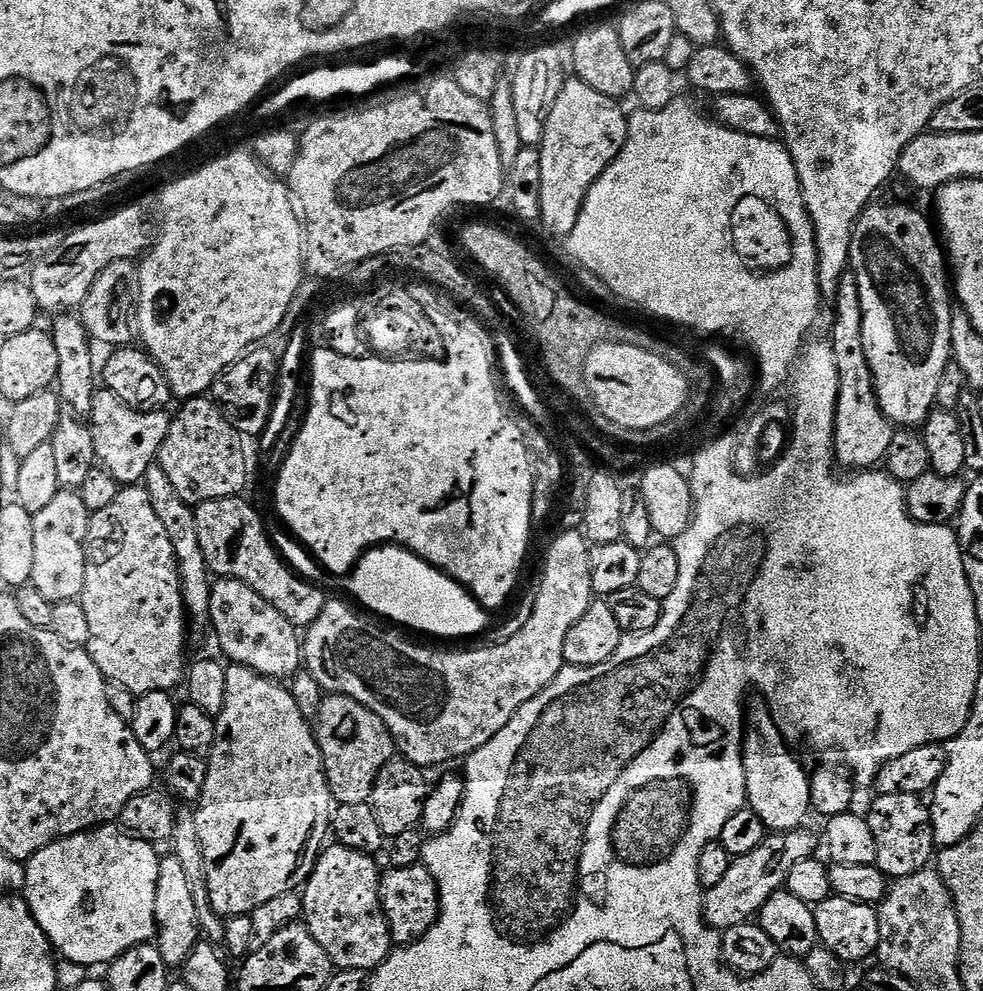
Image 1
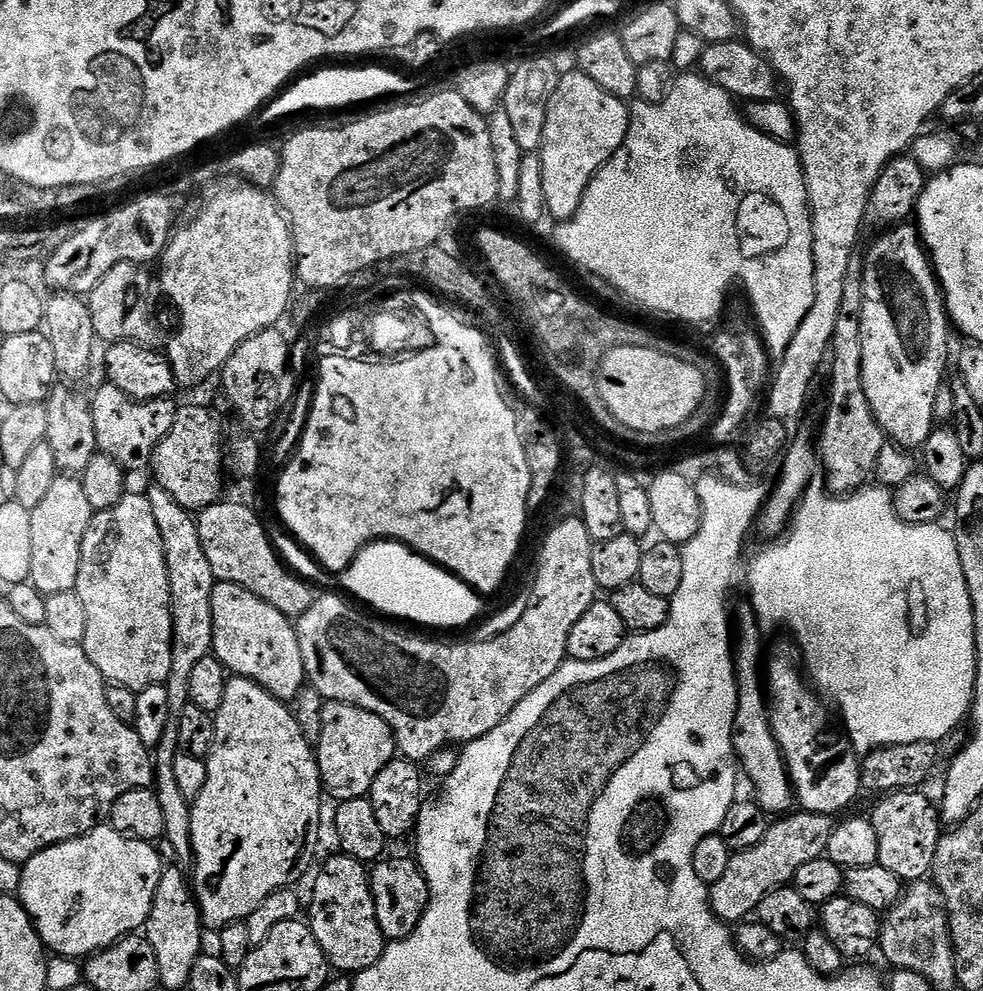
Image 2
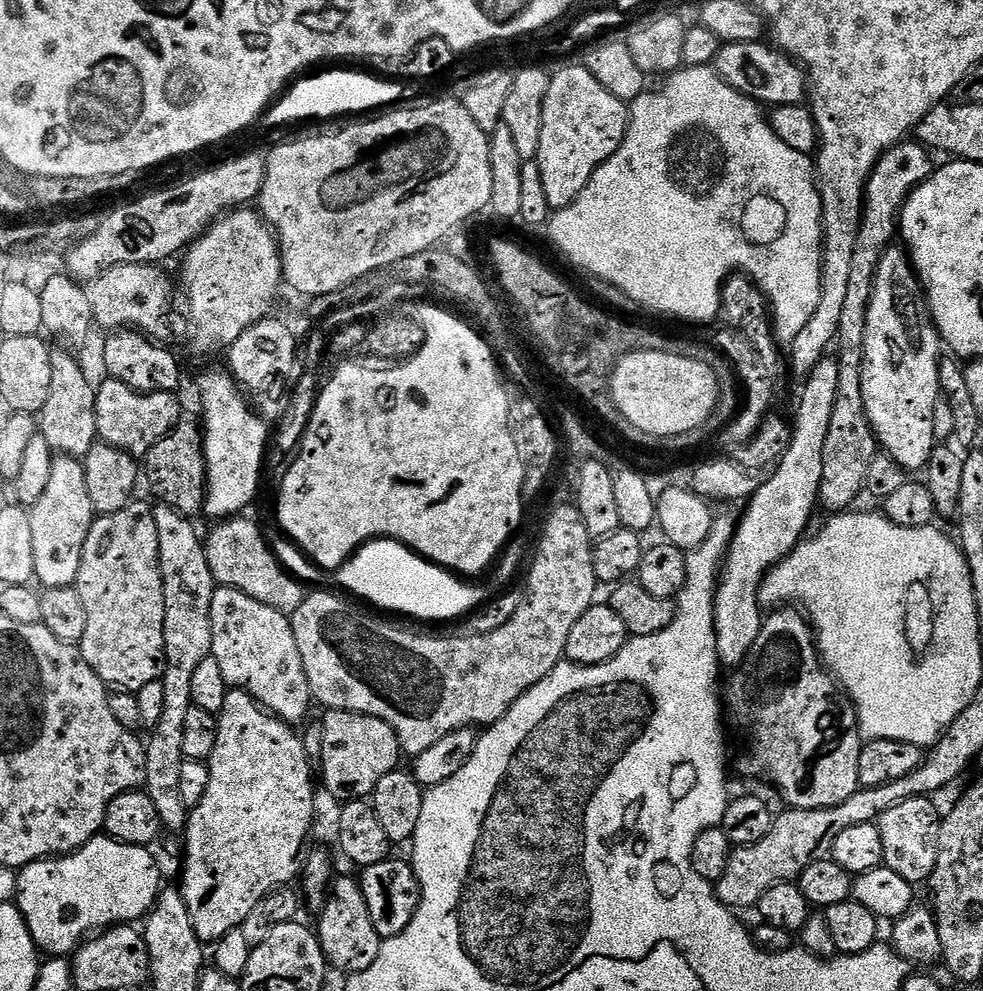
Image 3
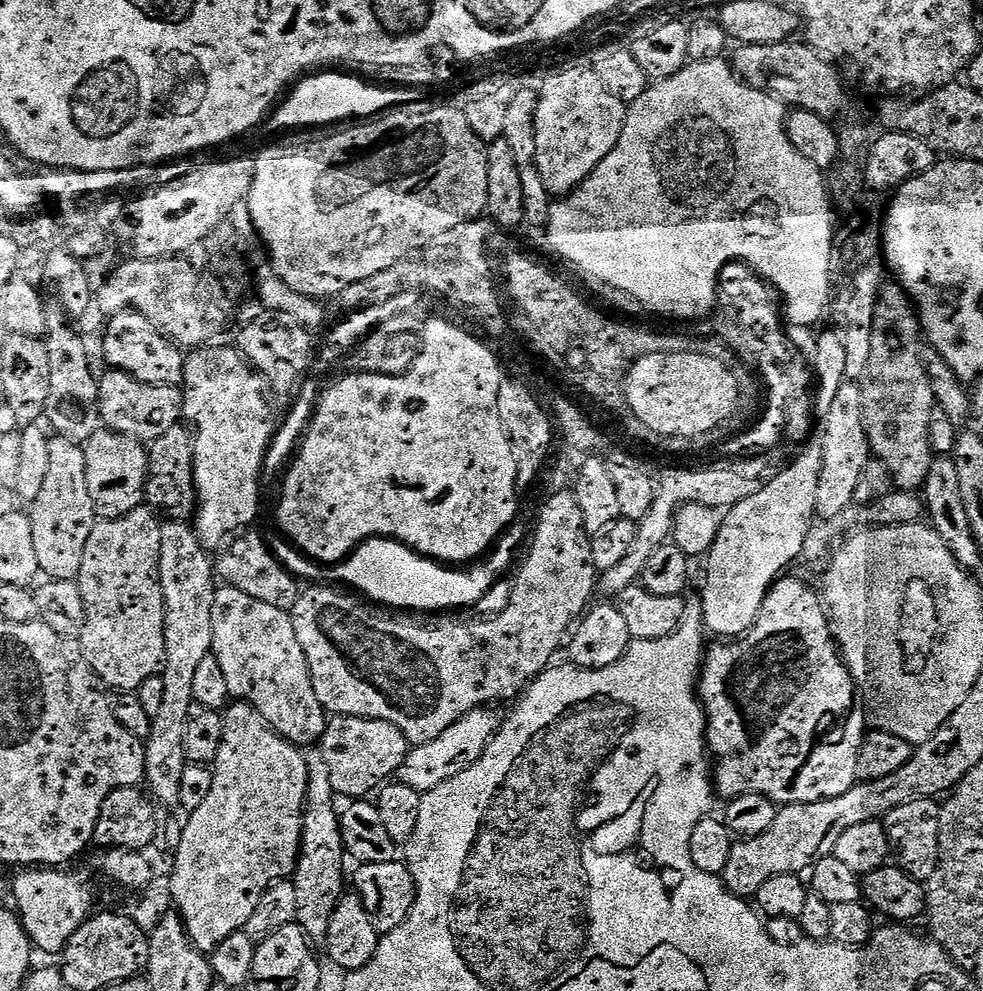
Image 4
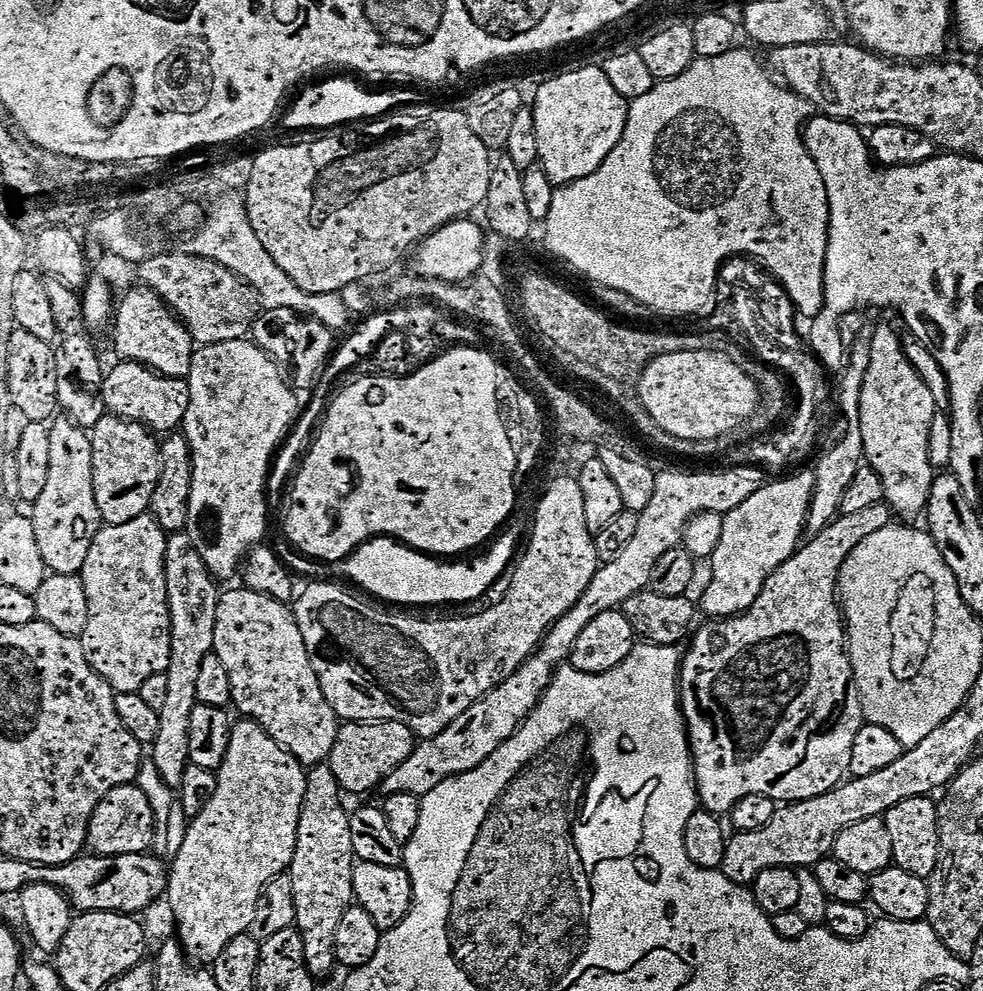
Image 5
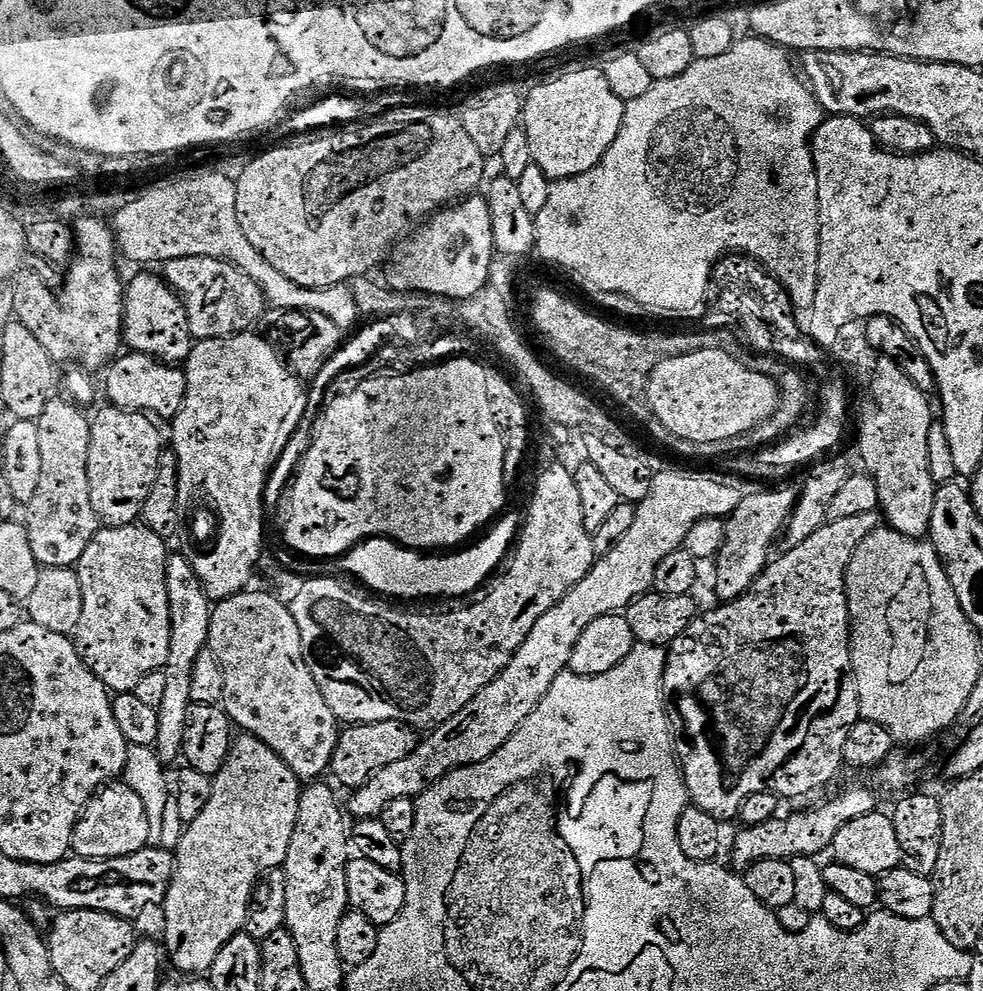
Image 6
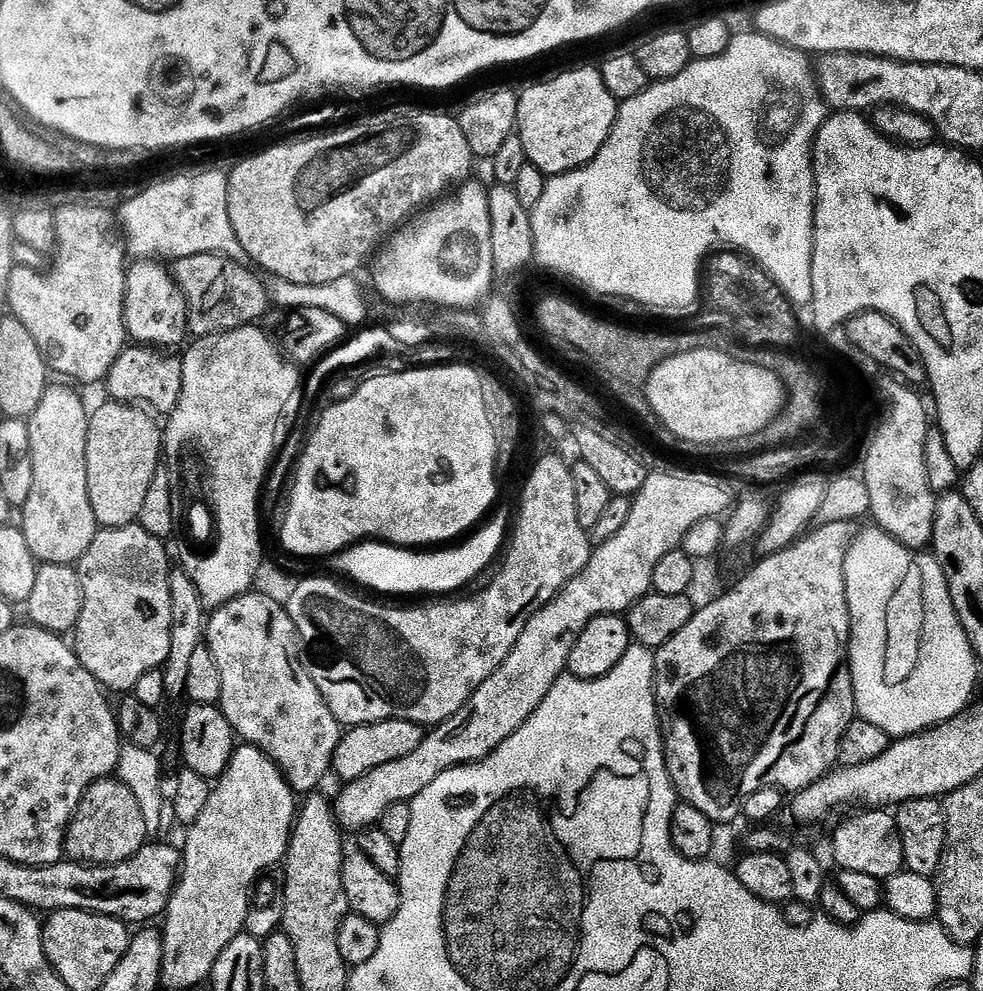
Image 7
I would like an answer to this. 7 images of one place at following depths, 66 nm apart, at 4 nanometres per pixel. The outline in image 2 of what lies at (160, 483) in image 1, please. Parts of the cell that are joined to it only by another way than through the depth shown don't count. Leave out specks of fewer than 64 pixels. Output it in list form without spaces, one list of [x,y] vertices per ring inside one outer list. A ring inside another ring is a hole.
[[[153,483],[151,487],[147,489],[146,495],[162,534],[172,599],[172,661],[166,687],[170,694],[170,710],[179,714],[188,704],[188,687],[196,663],[202,662],[202,658],[212,652],[214,610],[210,610],[210,598],[214,598],[214,586],[218,581],[202,550],[202,538],[198,538],[197,517],[178,506],[178,502],[174,502],[174,498],[170,498],[170,494],[166,494],[160,484]]]

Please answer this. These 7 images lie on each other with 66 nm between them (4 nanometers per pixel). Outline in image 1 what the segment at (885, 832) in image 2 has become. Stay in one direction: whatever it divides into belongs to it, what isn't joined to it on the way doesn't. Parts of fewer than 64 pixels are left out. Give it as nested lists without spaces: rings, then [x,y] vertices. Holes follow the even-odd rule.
[[[882,794],[876,796],[873,801],[868,812],[866,811],[866,819],[870,831],[874,833],[874,846],[878,849],[876,867],[889,878],[925,871],[933,863],[938,852],[931,807],[914,794]]]

